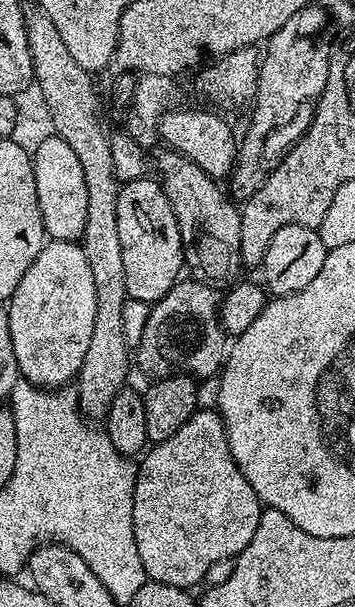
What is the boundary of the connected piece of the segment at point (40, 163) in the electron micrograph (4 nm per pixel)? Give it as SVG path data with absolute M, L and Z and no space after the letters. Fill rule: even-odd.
M57 135L45 139L32 152L36 175L36 199L42 216L42 226L52 241L81 242L84 235L84 219L88 219L88 186L84 184L84 170L76 159L72 147Z

